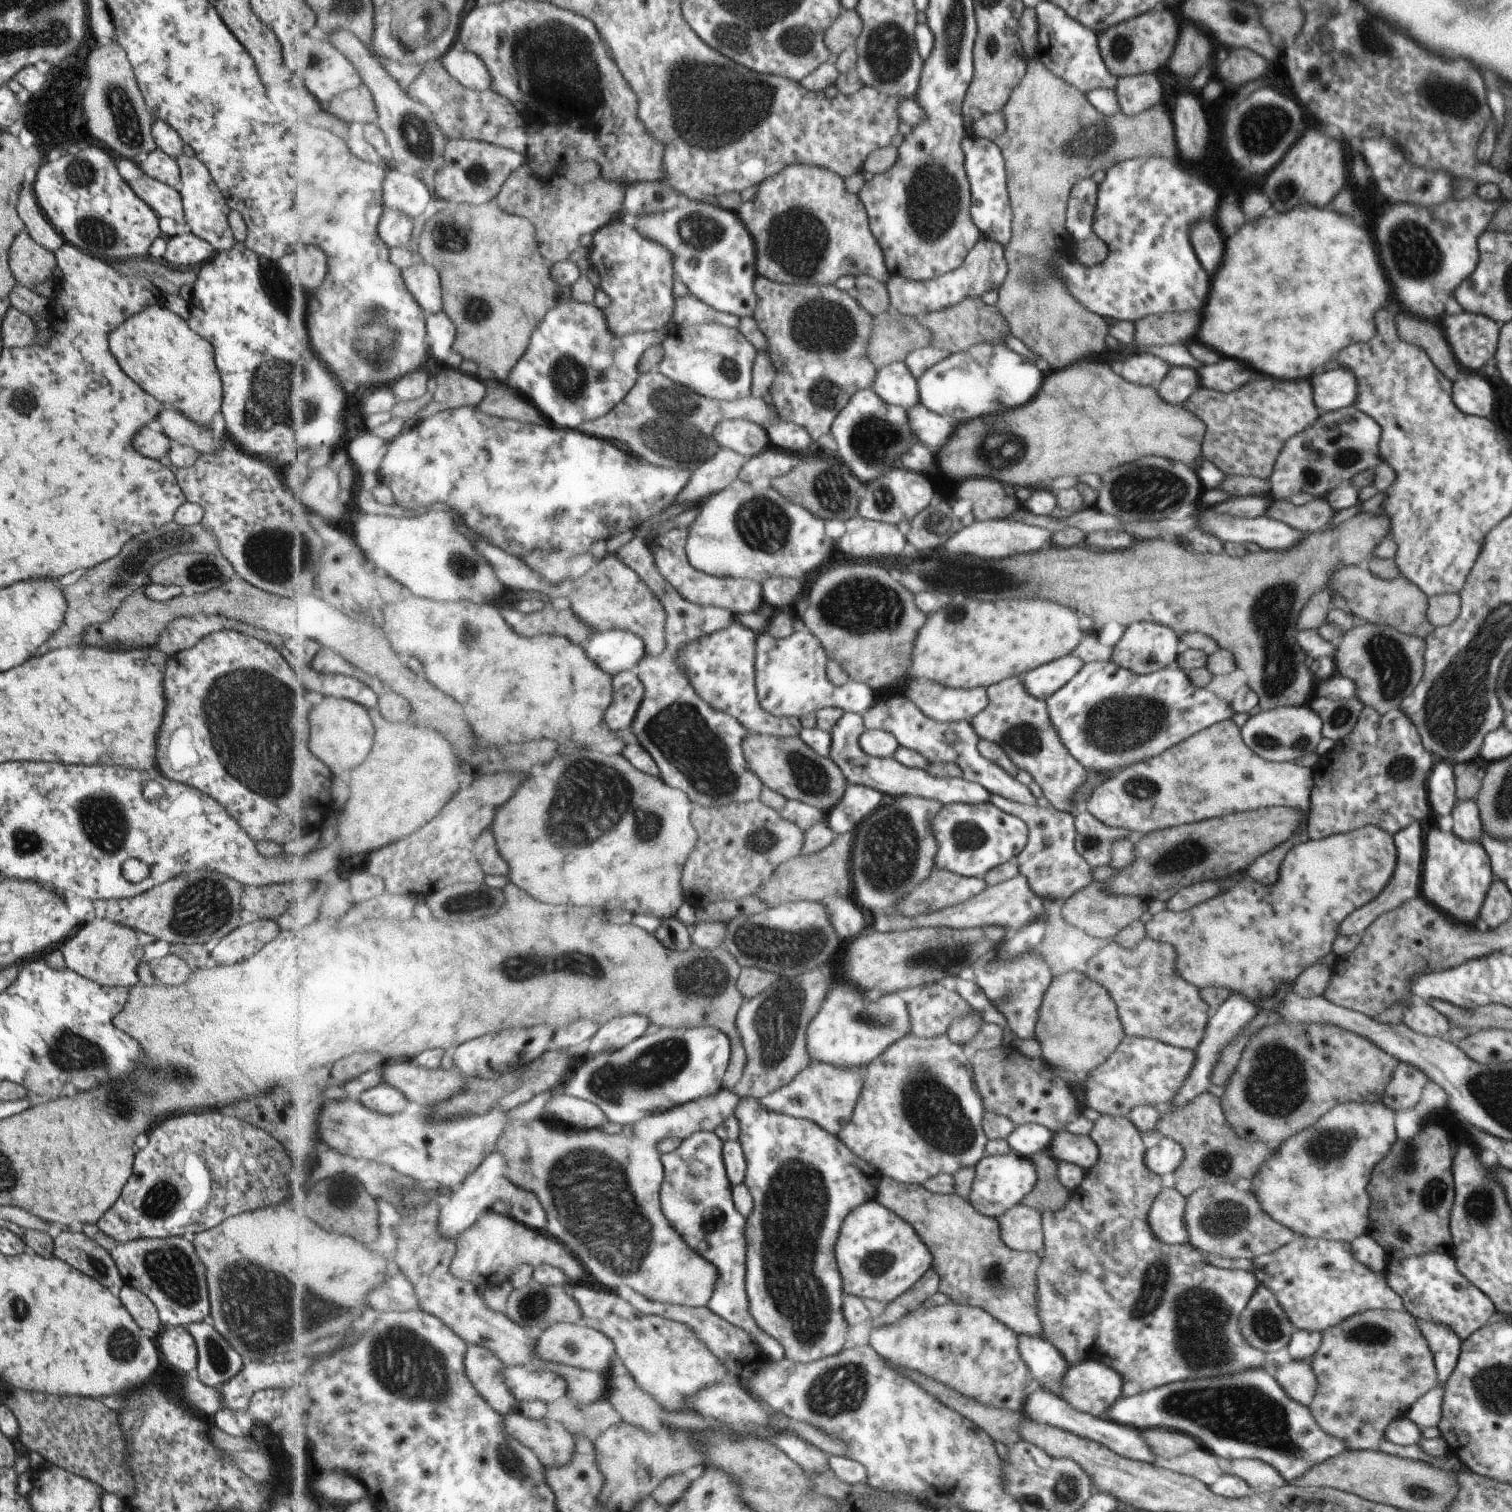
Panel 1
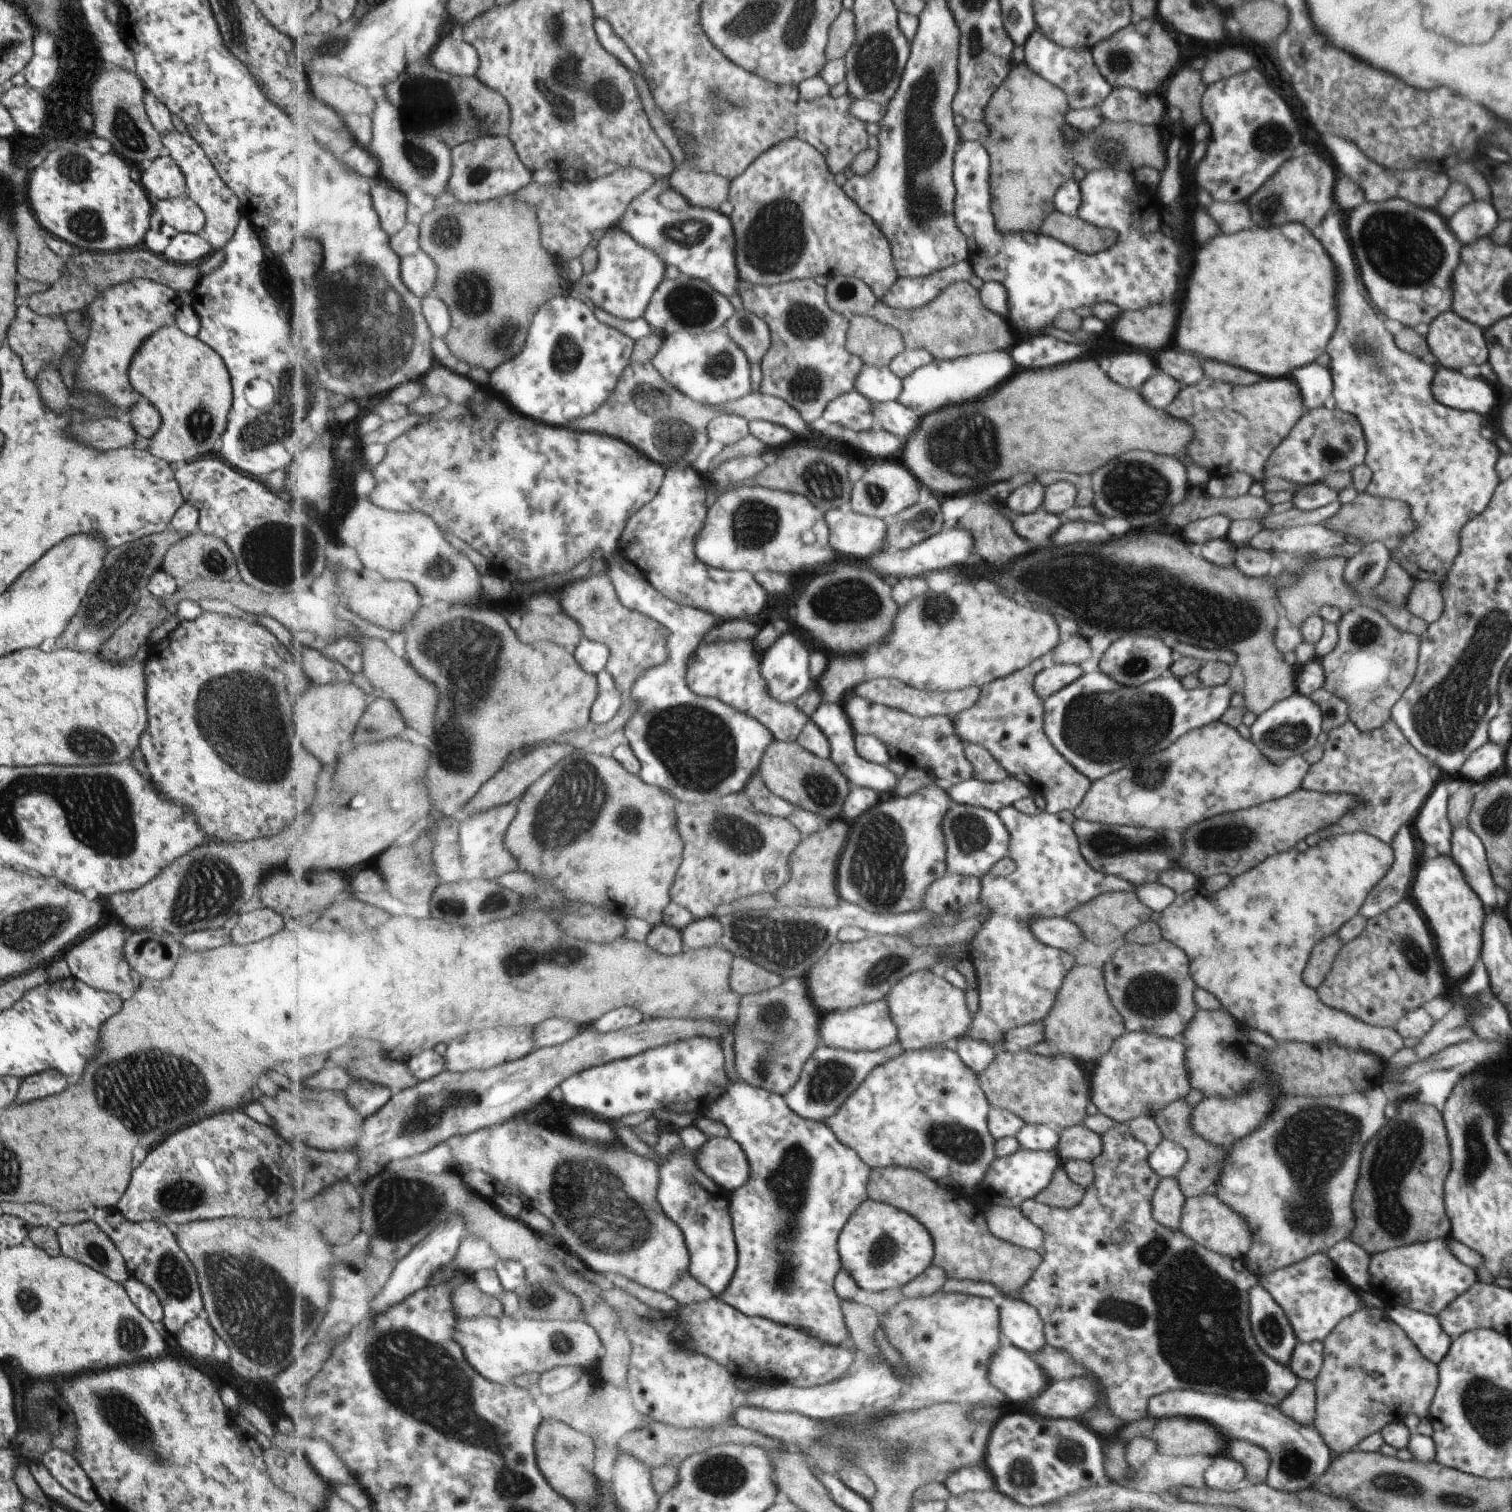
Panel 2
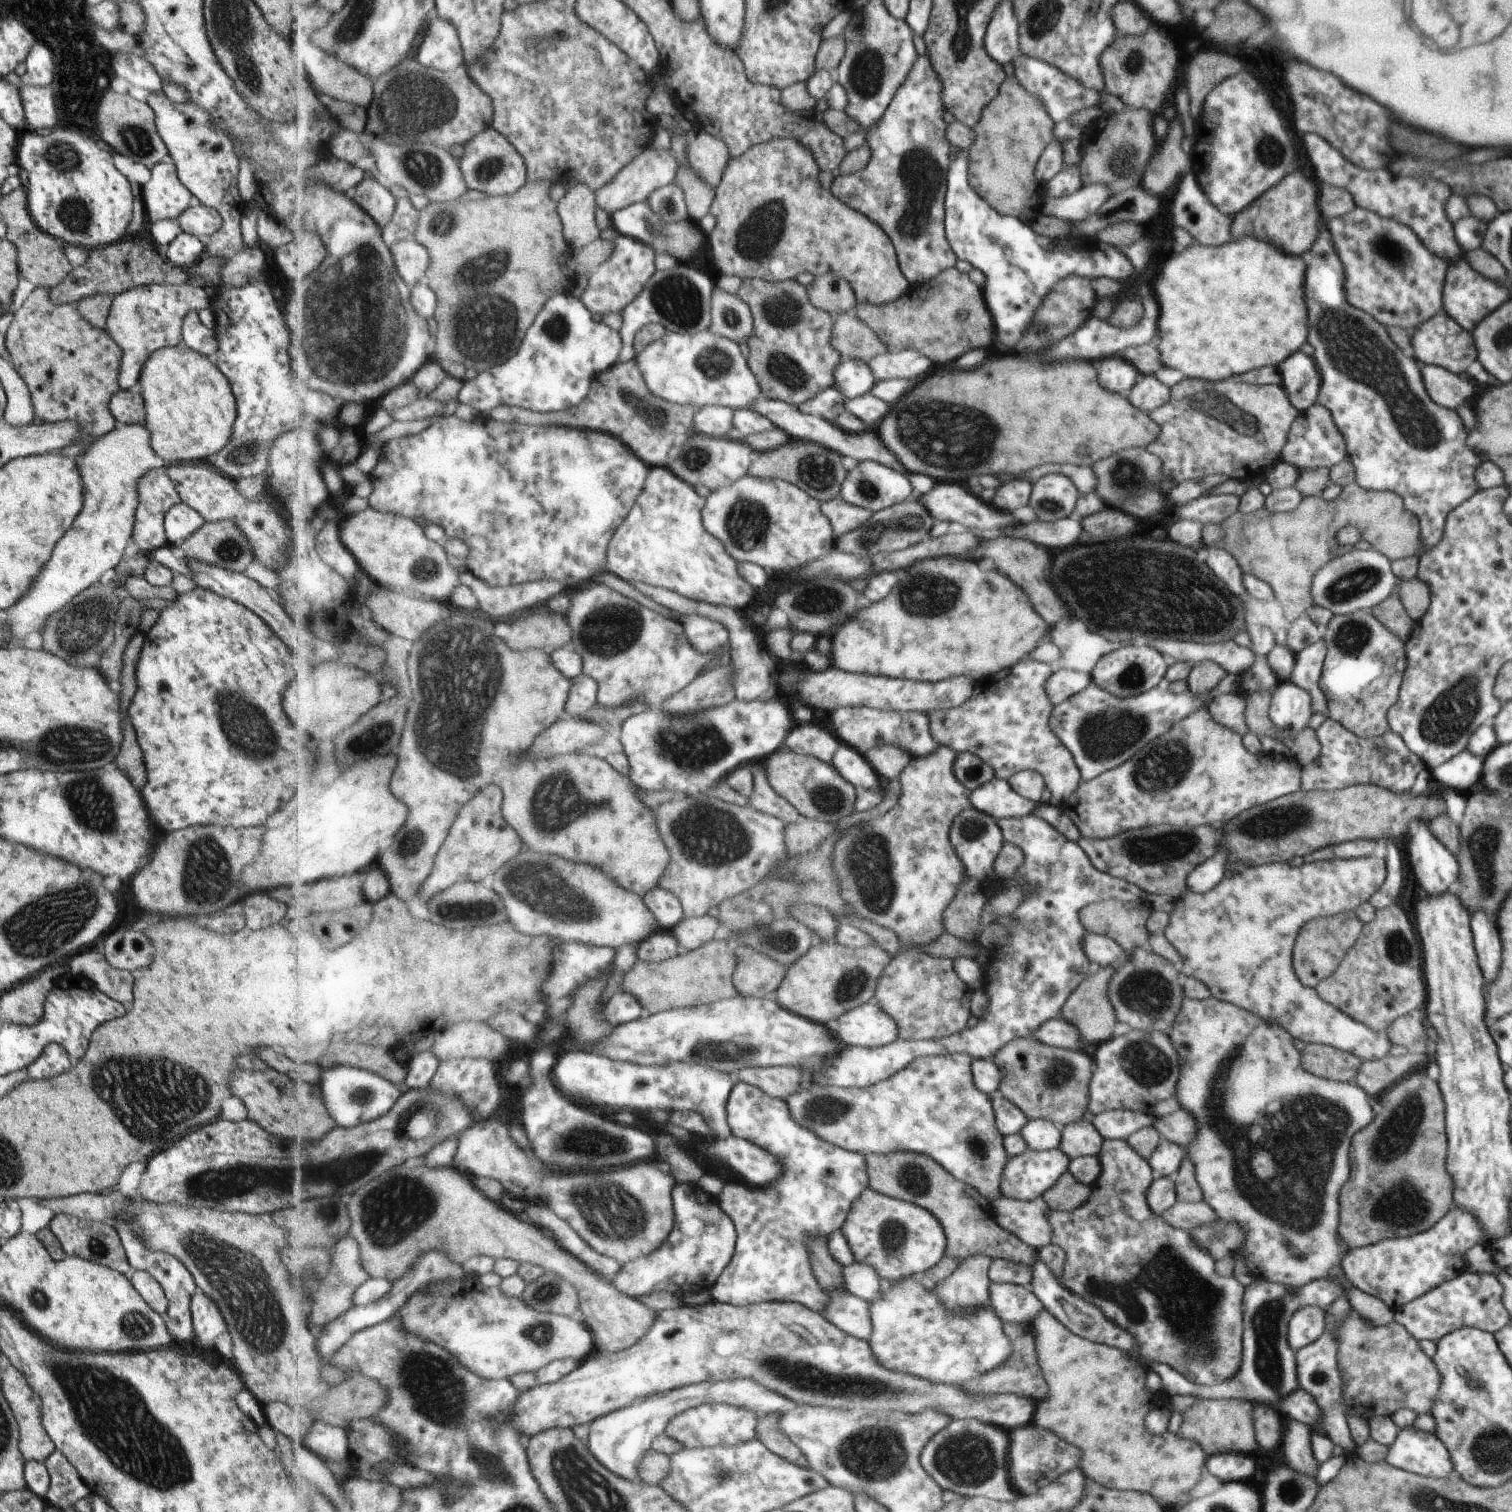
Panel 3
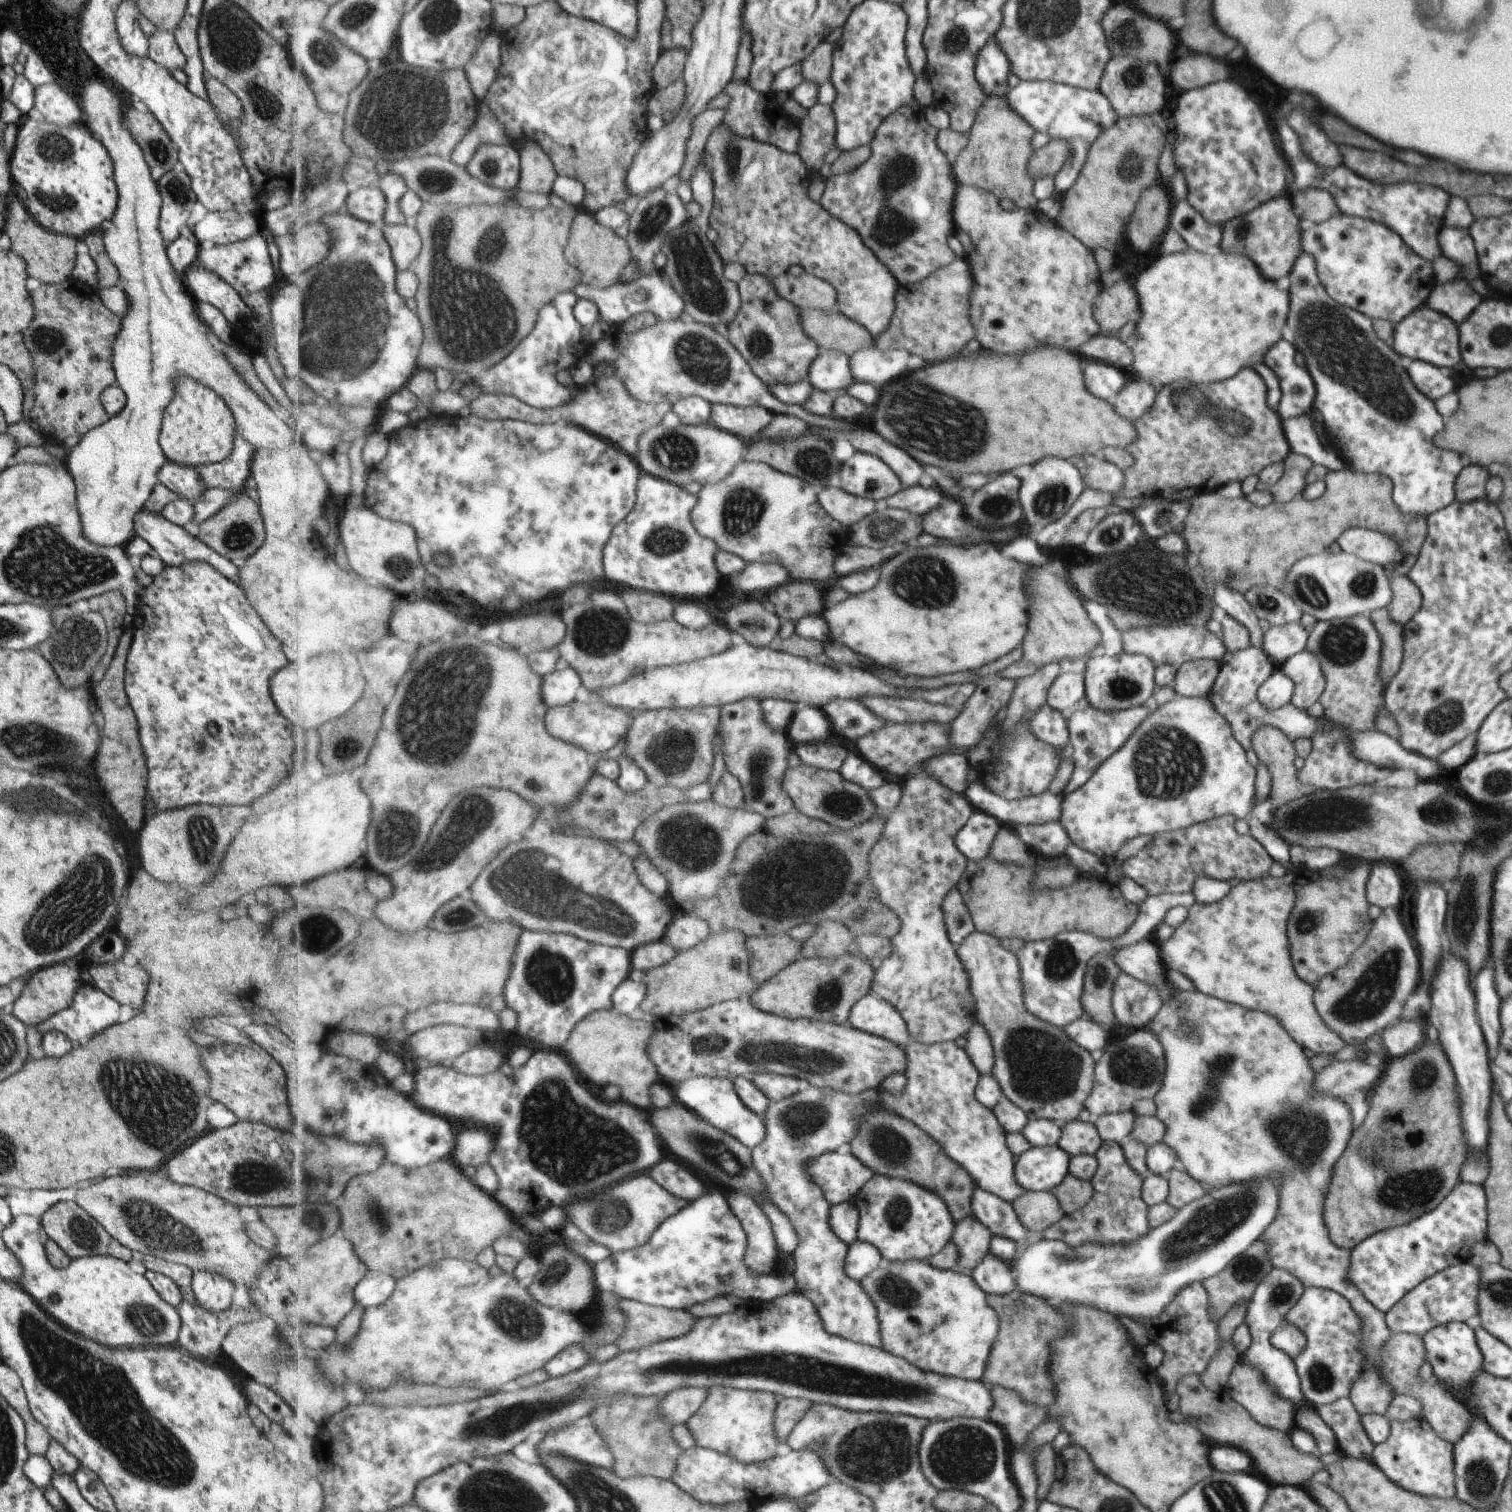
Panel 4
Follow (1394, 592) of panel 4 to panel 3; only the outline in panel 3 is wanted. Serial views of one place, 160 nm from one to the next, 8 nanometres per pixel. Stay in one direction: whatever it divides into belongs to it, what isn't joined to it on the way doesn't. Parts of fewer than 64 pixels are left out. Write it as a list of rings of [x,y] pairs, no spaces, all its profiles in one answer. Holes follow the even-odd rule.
[[[1412,577],[1398,583],[1399,600],[1408,617],[1416,622],[1423,618],[1430,604],[1431,592],[1428,586]]]

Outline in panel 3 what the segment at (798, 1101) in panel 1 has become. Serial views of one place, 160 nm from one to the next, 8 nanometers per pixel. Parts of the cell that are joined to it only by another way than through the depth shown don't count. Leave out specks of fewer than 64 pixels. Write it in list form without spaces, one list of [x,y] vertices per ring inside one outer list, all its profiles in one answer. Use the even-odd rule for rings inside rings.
[[[1029,814],[1018,818],[1005,818],[995,822],[995,824],[999,826],[1004,842],[1013,844],[1024,855],[1024,862],[1017,868],[1017,872],[1013,876],[1007,876],[1007,878],[997,878],[996,884],[1003,890],[1007,890],[1009,886],[1021,884],[1025,896],[1023,896],[1023,902],[1012,913],[1005,916],[1009,920],[1007,924],[1004,924],[1009,937],[1005,944],[1001,944],[1001,946],[997,944],[992,948],[996,961],[990,973],[991,979],[984,980],[987,974],[983,973],[983,992],[987,998],[987,1002],[985,1002],[987,1008],[985,1008],[983,1016],[977,1018],[973,1027],[963,1028],[963,1030],[944,1039],[907,1040],[899,1038],[883,1048],[842,1045],[841,1050],[833,1058],[827,1060],[829,1064],[825,1068],[821,1066],[821,1070],[815,1068],[807,1074],[809,1082],[811,1082],[811,1091],[813,1086],[817,1086],[817,1088],[821,1086],[822,1089],[831,1088],[831,1086],[837,1086],[837,1088],[867,1087],[895,1076],[897,1072],[905,1070],[907,1066],[913,1064],[914,1060],[919,1060],[921,1056],[964,1054],[974,1058],[972,1073],[975,1077],[975,1084],[981,1092],[991,1096],[993,1092],[999,1090],[998,1085],[1002,1076],[1001,1070],[997,1068],[994,1060],[996,1052],[1005,1044],[1011,1043],[1012,1040],[1031,1036],[1041,1024],[1047,1023],[1048,1020],[1059,1018],[1063,1013],[1063,1006],[1067,1002],[1068,996],[1085,979],[1091,962],[1088,960],[1088,956],[1085,956],[1084,945],[1081,944],[1081,940],[1085,936],[1085,930],[1080,922],[1082,909],[1087,904],[1097,901],[1133,901],[1145,896],[1145,893],[1133,883],[1129,884],[1116,876],[1108,876],[1108,873],[1102,873],[1093,868],[1088,856],[1085,856],[1084,850],[1075,841],[1069,840],[1063,832],[1048,824],[1047,821],[1041,820],[1040,817]]]

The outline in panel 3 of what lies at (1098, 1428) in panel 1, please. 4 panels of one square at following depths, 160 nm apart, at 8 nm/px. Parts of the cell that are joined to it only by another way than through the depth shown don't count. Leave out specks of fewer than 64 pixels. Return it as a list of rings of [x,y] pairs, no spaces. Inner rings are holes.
[[[913,1276],[893,1282],[888,1289],[881,1291],[872,1300],[870,1308],[872,1311],[873,1332],[869,1341],[872,1344],[872,1349],[876,1352],[878,1359],[882,1362],[882,1365],[884,1367],[889,1367],[894,1371],[901,1371],[908,1375],[915,1375],[916,1377],[930,1380],[932,1383],[945,1383],[946,1385],[955,1385],[956,1387],[958,1385],[959,1388],[965,1386],[965,1384],[969,1385],[971,1380],[977,1378],[977,1376],[988,1374],[989,1371],[995,1371],[995,1368],[1001,1368],[1001,1366],[1004,1366],[1005,1360],[1011,1358],[1012,1348],[1010,1340],[1004,1332],[1001,1319],[992,1309],[991,1303],[989,1304],[989,1307],[981,1307],[980,1311],[969,1311],[968,1315],[956,1315],[942,1303],[940,1296],[937,1294],[937,1291],[933,1290],[933,1288],[935,1287],[925,1284],[924,1279],[921,1277]],[[752,1380],[703,1381],[667,1391],[657,1397],[645,1399],[643,1402],[633,1404],[633,1406],[623,1407],[619,1409],[619,1412],[613,1411],[594,1420],[590,1423],[590,1438],[587,1441],[587,1446],[597,1456],[597,1460],[615,1474],[634,1481],[640,1480],[640,1464],[645,1453],[653,1447],[654,1438],[665,1433],[668,1424],[677,1415],[707,1402],[722,1402],[727,1405],[751,1409],[761,1418],[771,1413],[786,1412],[797,1406],[784,1394]]]

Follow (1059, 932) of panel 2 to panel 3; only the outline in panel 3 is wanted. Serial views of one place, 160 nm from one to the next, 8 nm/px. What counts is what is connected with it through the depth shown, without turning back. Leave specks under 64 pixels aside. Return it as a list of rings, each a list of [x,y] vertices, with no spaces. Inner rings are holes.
[[[1085,931],[1081,944],[1084,945],[1085,956],[1088,956],[1088,960],[1094,967],[1107,967],[1117,960],[1128,961],[1128,955],[1123,955],[1119,945],[1106,936]]]

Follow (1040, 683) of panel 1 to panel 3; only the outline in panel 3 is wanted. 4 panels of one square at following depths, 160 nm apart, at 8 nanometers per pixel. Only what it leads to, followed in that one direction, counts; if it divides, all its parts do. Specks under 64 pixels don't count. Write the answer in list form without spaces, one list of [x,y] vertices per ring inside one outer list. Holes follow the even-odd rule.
[[[1059,669],[1045,681],[1044,691],[1054,705],[1083,690],[1090,681],[1090,675],[1081,671]]]

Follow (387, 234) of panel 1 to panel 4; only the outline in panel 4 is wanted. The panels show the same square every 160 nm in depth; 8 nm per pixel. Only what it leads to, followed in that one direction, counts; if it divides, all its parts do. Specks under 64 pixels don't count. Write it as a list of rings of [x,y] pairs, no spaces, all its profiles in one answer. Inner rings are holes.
[[[379,185],[359,188],[347,200],[348,212],[370,224],[382,226],[387,212],[387,198]]]

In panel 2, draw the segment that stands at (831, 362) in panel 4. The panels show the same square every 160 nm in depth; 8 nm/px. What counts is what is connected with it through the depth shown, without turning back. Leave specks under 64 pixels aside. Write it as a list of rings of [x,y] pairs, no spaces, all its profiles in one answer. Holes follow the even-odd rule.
[[[865,365],[857,379],[856,390],[875,403],[895,402],[903,394],[903,379],[891,368]]]

